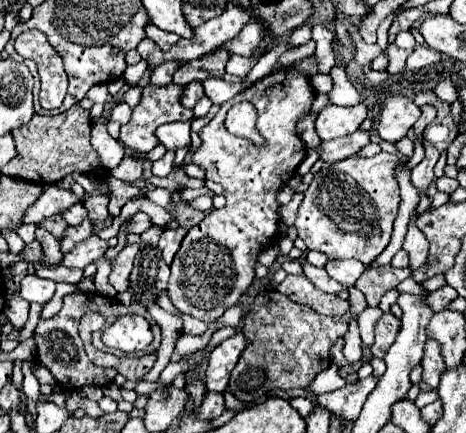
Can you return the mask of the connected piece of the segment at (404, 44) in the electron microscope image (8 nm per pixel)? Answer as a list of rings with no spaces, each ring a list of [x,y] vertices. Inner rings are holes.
[[[409,31],[398,33],[395,43],[402,49],[414,49],[417,45],[413,35]]]

